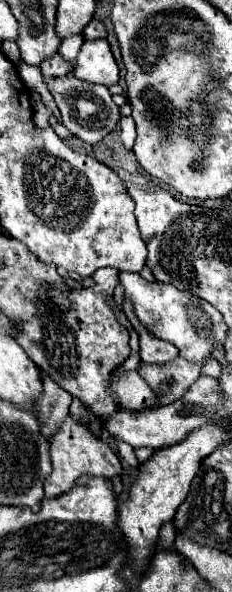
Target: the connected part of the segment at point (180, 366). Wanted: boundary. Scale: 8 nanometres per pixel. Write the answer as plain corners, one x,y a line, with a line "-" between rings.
176,358
164,366
150,366
144,362
140,364
140,374
154,388
160,404
170,404
182,398
182,394
200,376
200,370
200,364
190,364
190,360
182,358

